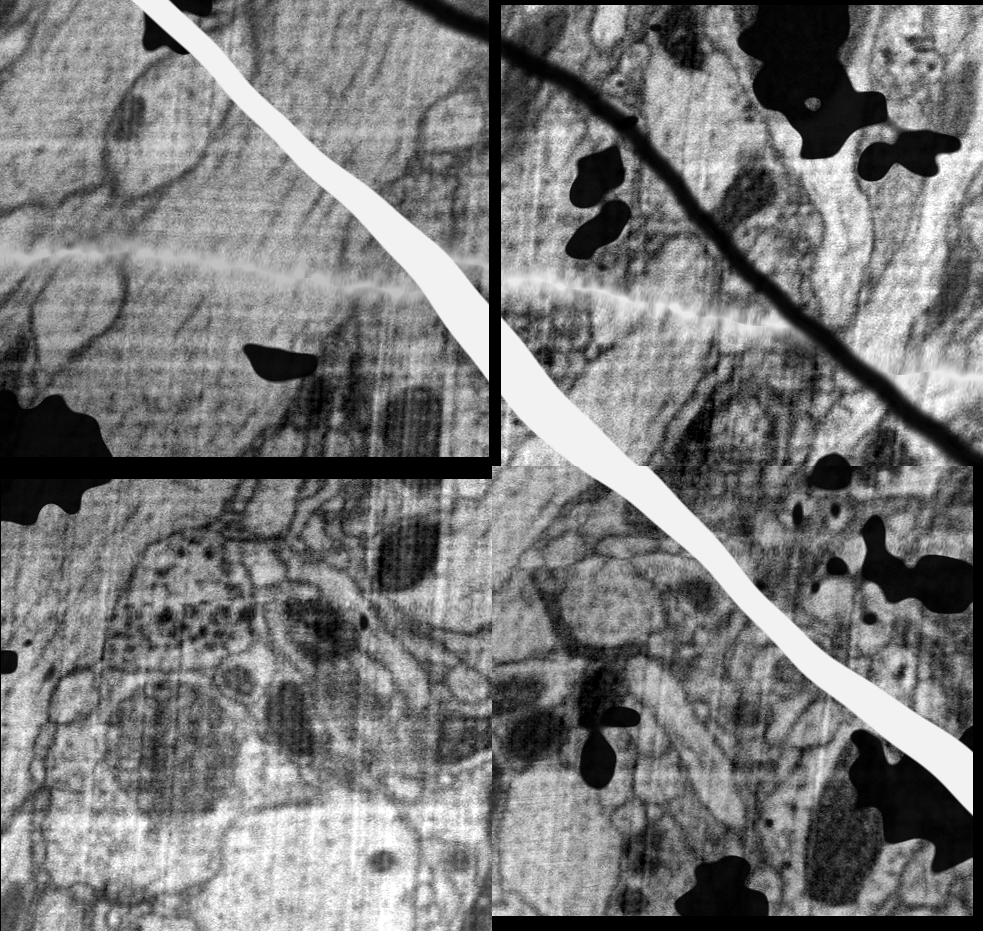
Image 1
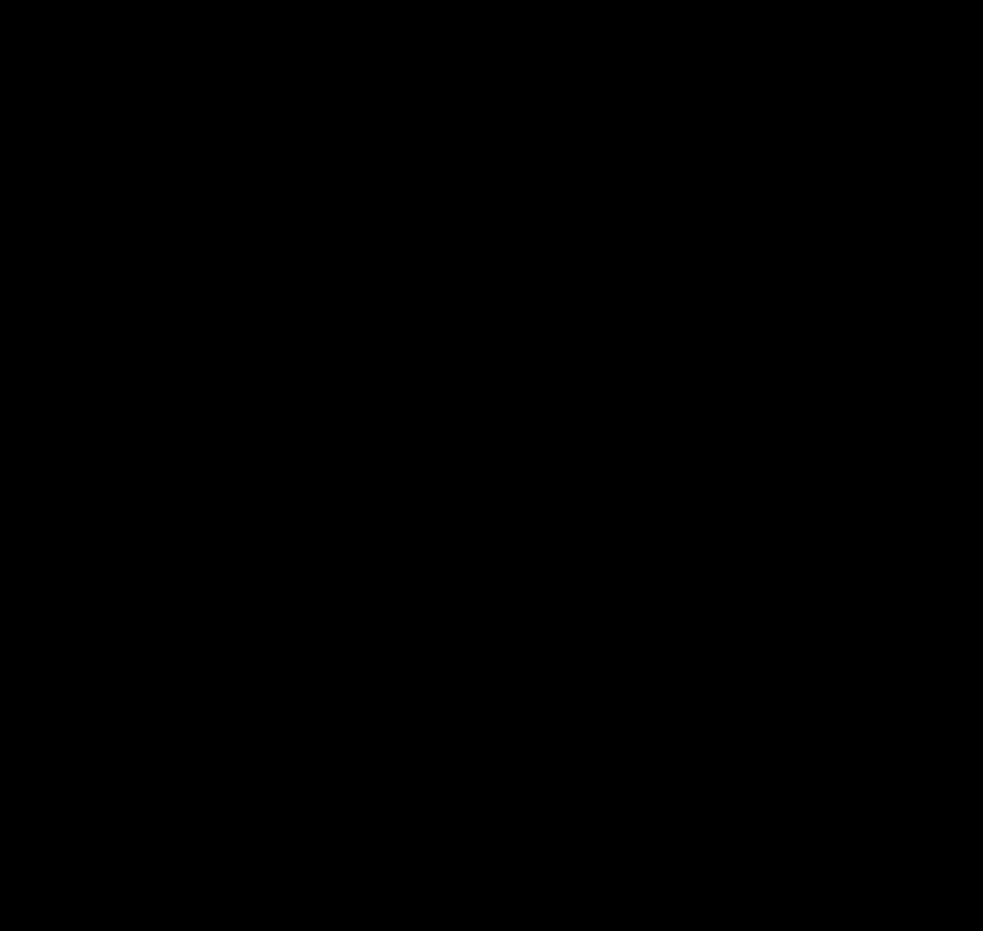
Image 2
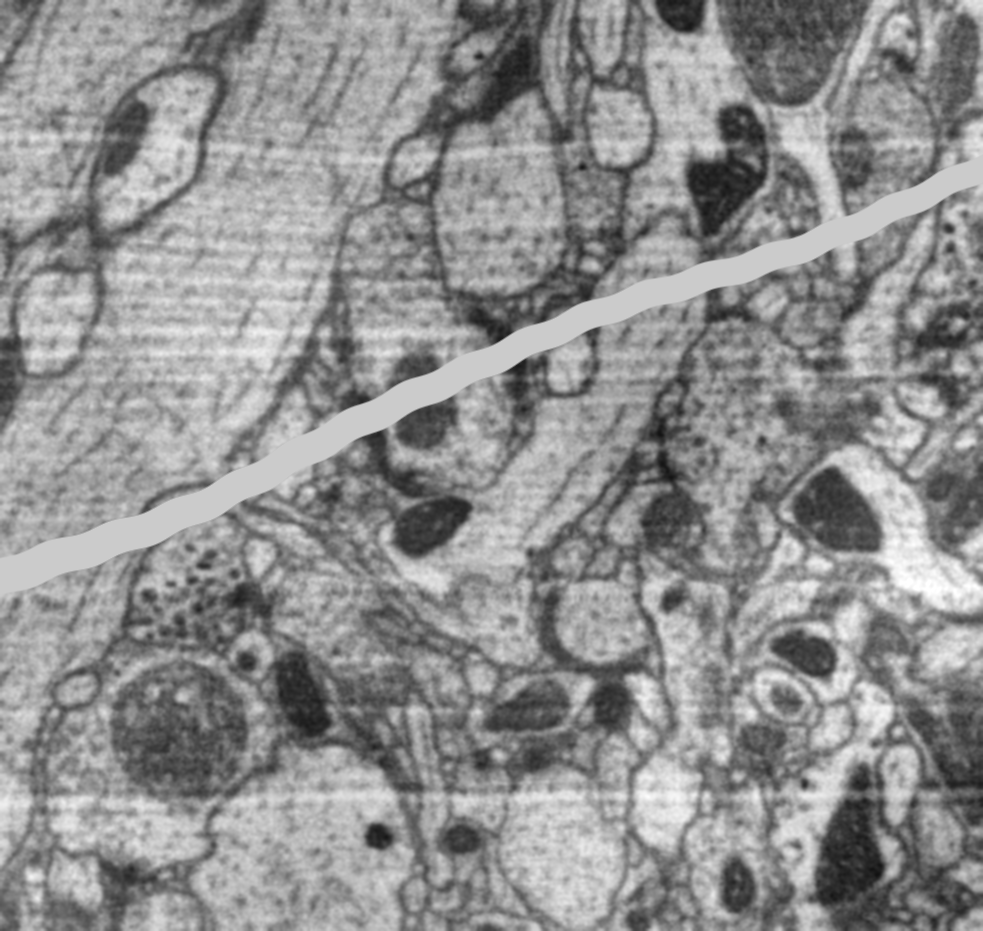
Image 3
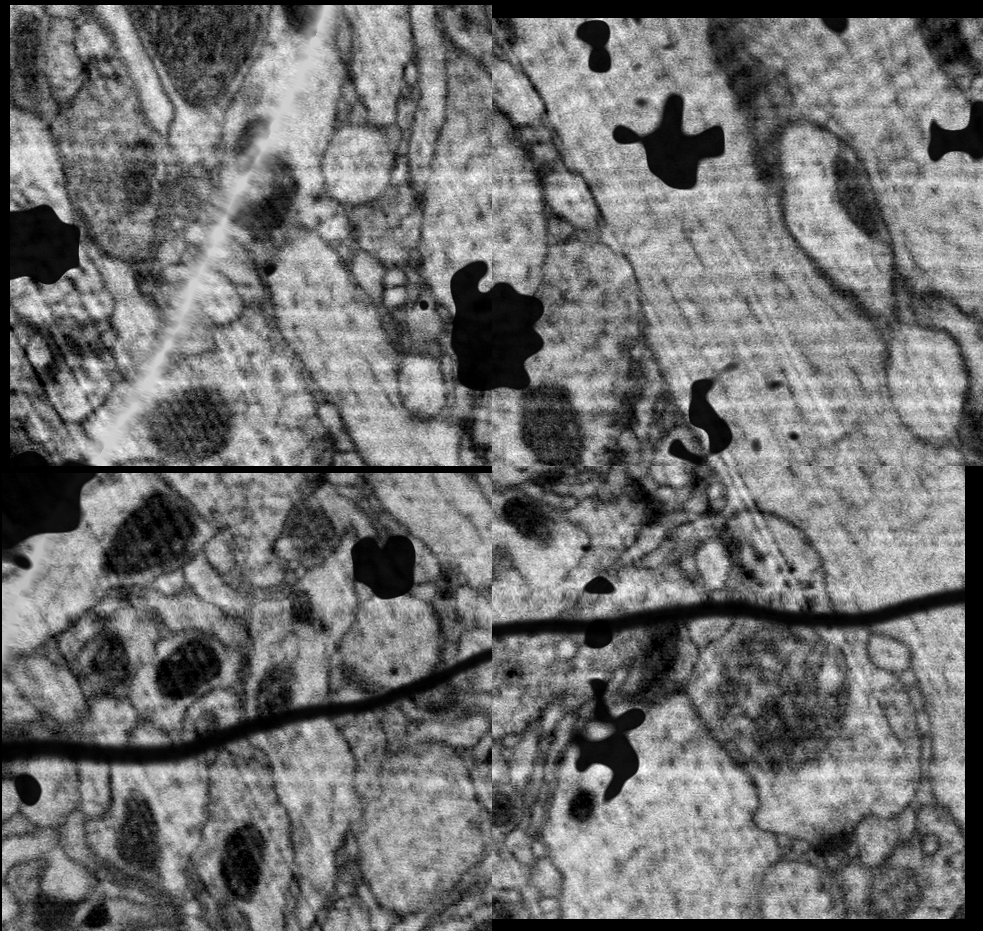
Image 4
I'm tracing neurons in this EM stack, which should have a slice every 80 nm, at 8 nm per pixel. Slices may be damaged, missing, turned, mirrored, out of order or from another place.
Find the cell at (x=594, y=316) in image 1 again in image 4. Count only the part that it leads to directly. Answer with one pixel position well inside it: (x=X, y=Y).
(x=421, y=380)

